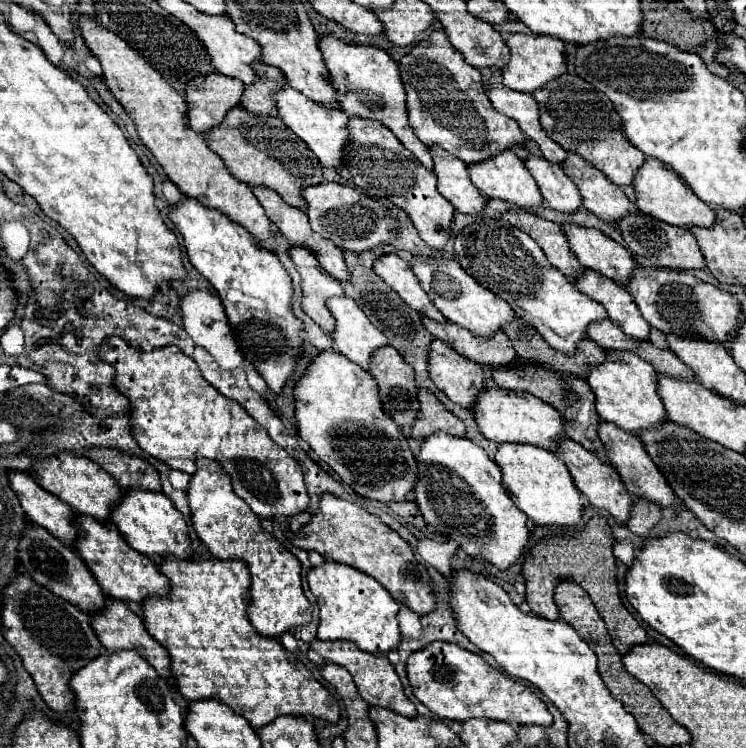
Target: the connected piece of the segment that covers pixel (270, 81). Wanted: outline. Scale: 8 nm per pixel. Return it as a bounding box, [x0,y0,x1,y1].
[241,62,287,116]

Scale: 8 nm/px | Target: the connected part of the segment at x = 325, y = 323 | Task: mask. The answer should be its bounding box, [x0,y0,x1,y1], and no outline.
[289,248,343,334]

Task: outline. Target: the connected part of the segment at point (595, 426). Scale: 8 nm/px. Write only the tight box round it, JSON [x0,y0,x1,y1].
[493,364,609,462]

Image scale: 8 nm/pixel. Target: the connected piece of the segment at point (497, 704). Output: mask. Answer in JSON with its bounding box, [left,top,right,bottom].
[407,642,553,726]

